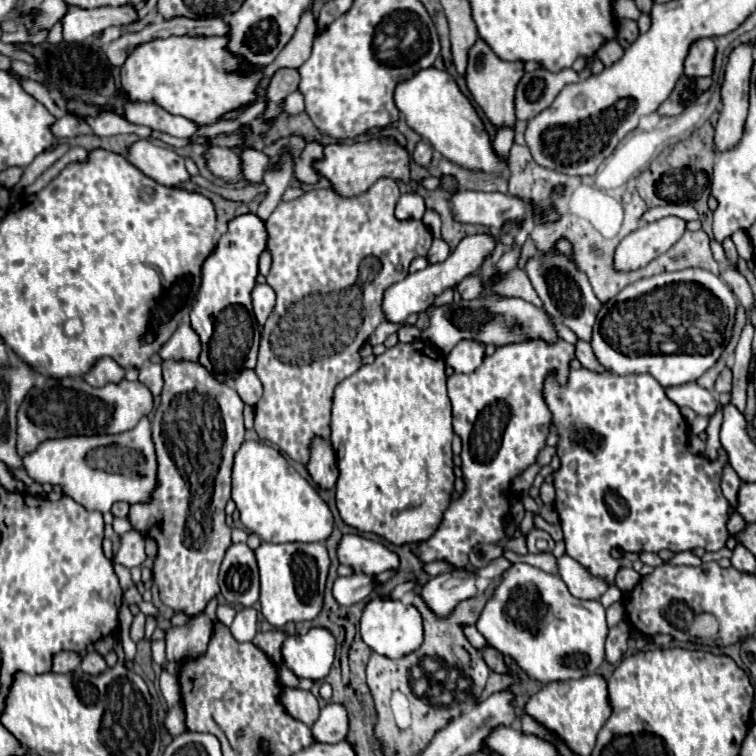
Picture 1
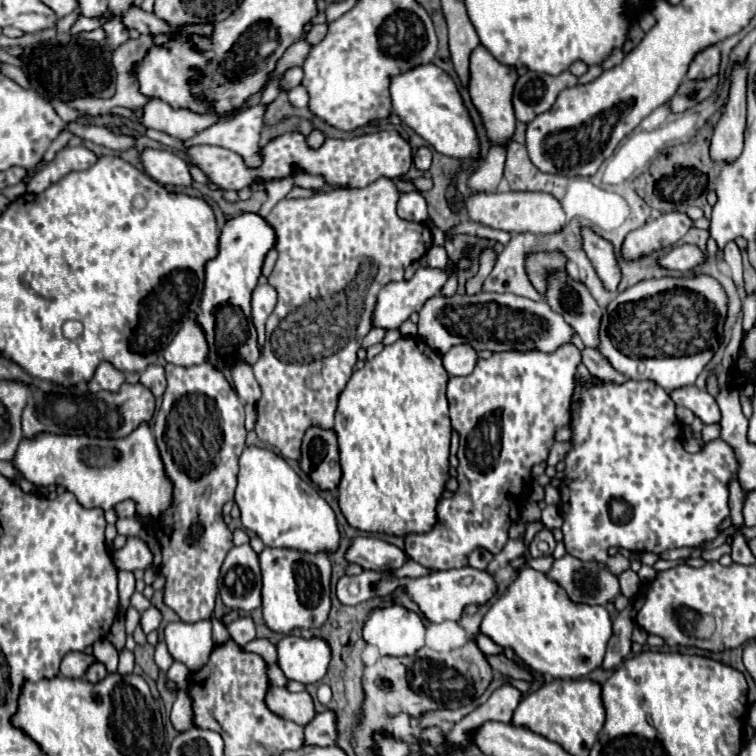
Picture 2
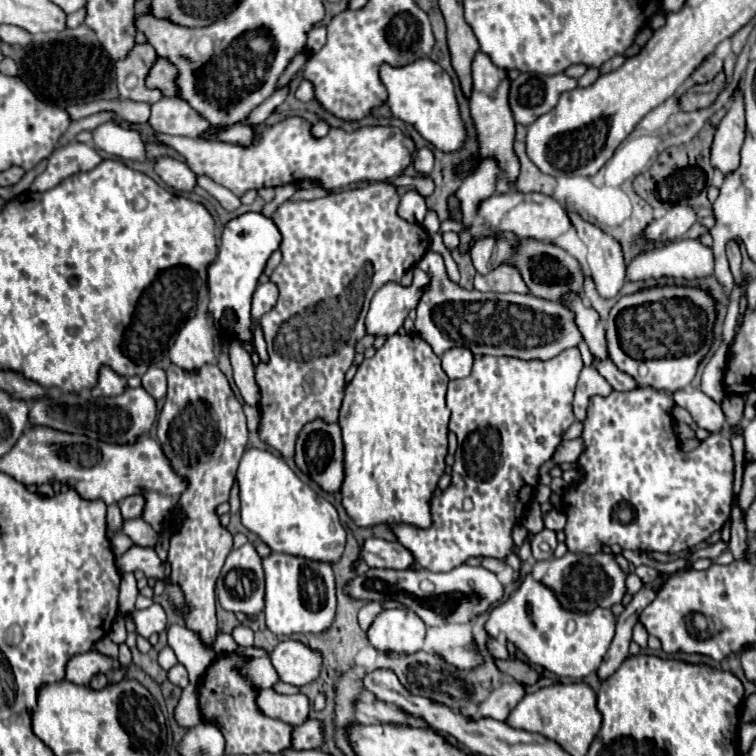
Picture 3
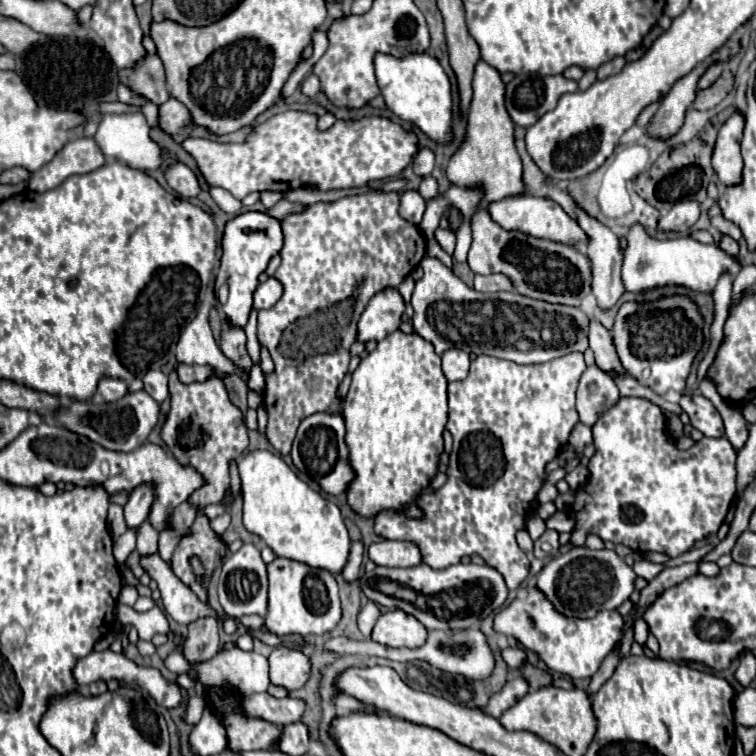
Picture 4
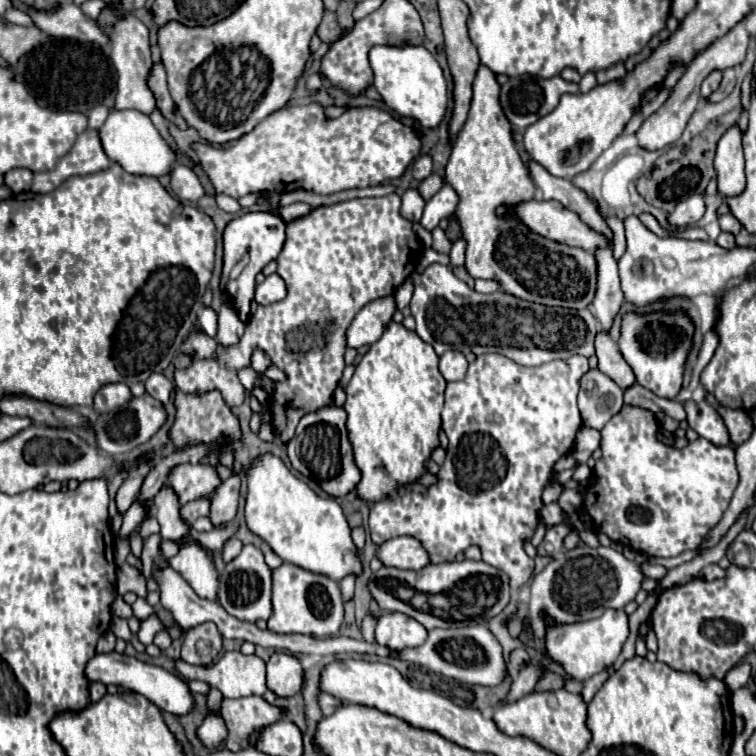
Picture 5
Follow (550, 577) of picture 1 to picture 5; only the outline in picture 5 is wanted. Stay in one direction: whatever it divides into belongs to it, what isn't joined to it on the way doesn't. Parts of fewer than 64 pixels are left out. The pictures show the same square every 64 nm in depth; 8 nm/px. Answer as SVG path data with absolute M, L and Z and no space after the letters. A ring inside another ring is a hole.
M608 610L600 618L586 620L580 624L550 624L546 634L546 648L550 658L560 664L570 678L586 682L594 674L614 664L628 638L628 632L628 614L624 610Z

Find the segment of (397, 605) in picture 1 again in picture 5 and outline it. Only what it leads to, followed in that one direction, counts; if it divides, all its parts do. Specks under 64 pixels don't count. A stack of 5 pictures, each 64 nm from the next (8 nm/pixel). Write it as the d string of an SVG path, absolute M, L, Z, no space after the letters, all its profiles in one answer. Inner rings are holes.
M400 612L384 614L378 618L378 624L376 624L376 642L394 652L424 644L426 634L428 630L420 622Z

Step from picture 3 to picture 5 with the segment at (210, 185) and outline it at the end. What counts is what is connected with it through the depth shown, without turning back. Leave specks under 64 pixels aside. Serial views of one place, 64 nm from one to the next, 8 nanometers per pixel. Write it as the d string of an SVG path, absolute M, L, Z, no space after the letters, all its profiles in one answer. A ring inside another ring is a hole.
M216 194L216 202L218 202L218 206L222 208L222 210L226 210L226 212L240 212L240 204L234 200L234 198L230 198L230 196L226 196L226 194Z

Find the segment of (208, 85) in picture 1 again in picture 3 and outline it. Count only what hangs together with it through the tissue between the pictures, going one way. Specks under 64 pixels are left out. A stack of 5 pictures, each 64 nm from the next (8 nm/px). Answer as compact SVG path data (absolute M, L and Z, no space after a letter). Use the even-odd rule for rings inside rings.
M158 58L158 62L152 66L152 70L146 78L146 86L162 90L164 96L176 96L178 94L176 84L174 84L176 76L178 76L178 66L164 58Z

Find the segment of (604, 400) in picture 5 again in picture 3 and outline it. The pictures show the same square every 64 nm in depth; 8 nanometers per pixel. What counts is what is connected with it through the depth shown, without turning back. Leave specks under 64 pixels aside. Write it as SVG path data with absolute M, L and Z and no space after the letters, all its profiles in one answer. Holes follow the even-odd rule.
M584 368L580 372L580 380L576 386L576 396L574 396L574 414L580 422L586 420L586 410L588 404L594 396L608 396L612 394L614 388L604 380L604 376L600 376L600 372L596 372L596 368Z

